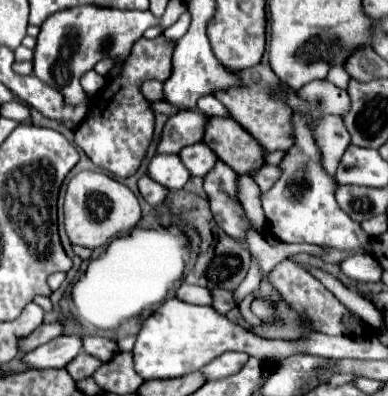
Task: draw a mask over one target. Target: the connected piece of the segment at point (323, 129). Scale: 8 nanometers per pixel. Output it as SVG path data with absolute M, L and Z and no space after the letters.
M324 116L324 120L316 120L314 136L316 136L316 142L320 144L324 168L328 170L330 176L334 176L340 156L344 154L344 148L348 148L350 144L350 132L346 130L340 118Z

